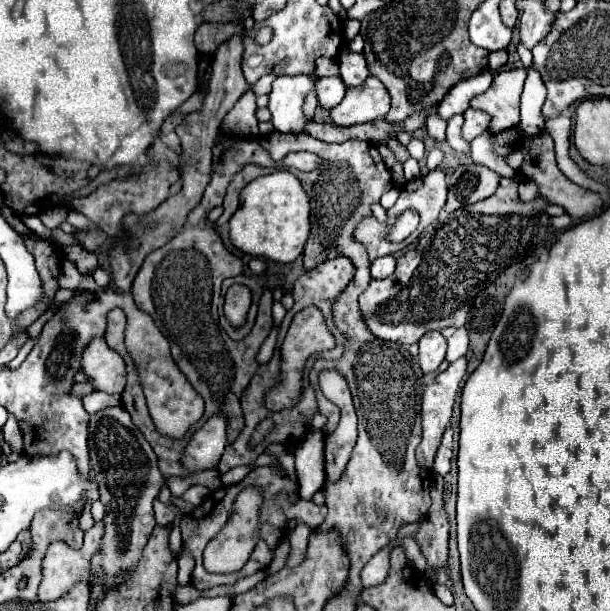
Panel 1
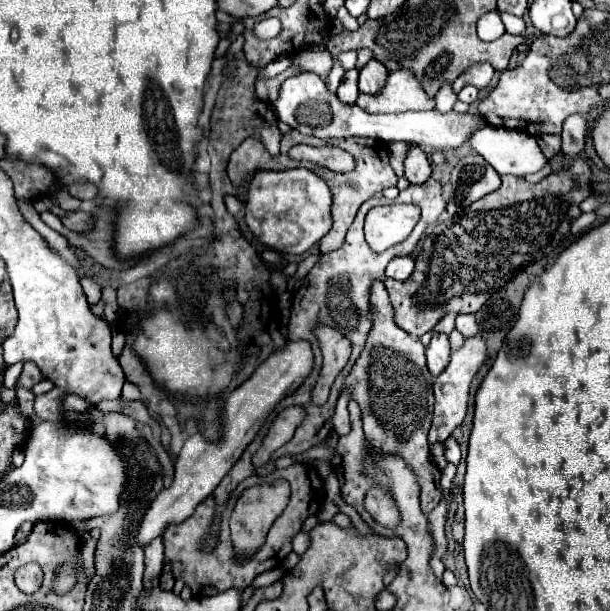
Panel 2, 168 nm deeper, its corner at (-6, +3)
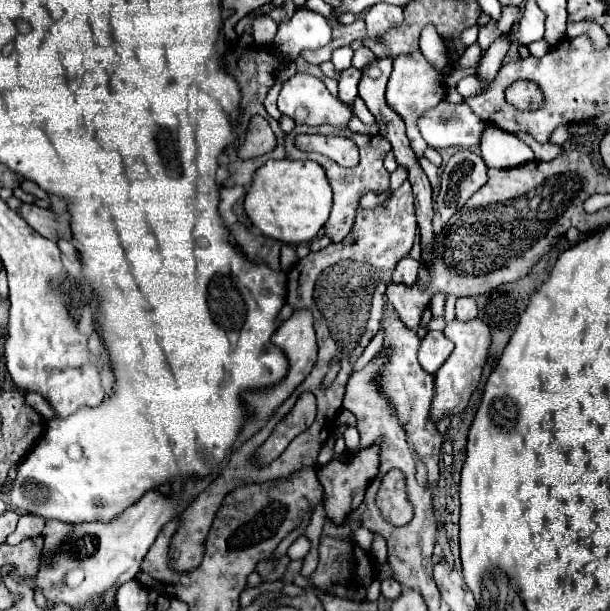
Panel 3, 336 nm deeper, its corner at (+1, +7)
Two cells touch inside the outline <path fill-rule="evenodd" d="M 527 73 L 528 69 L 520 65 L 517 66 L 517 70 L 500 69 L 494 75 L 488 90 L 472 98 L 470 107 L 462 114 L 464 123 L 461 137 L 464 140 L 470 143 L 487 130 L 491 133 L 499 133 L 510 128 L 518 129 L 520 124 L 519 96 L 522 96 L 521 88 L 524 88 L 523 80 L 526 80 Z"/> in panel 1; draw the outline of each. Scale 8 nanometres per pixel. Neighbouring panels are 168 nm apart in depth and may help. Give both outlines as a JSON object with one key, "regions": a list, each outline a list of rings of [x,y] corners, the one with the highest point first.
{"regions":[[[[520,65],[517,70],[499,70],[494,75],[486,92],[472,98],[470,108],[485,112],[490,117],[488,131],[503,132],[510,128],[518,129],[520,124],[519,96],[524,88],[528,69]]],[[[469,107],[462,115],[464,117],[464,123],[461,137],[464,140],[470,143],[474,138],[480,136],[480,134],[487,132],[490,117],[485,112],[480,112],[475,110],[475,108]]]]}

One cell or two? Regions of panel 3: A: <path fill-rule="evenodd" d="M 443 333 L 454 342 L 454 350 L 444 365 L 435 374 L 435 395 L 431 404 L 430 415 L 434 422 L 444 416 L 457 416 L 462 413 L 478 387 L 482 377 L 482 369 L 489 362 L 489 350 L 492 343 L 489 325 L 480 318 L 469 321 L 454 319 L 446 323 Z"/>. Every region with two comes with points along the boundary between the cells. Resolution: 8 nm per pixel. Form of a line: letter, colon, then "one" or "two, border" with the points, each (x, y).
A: one

